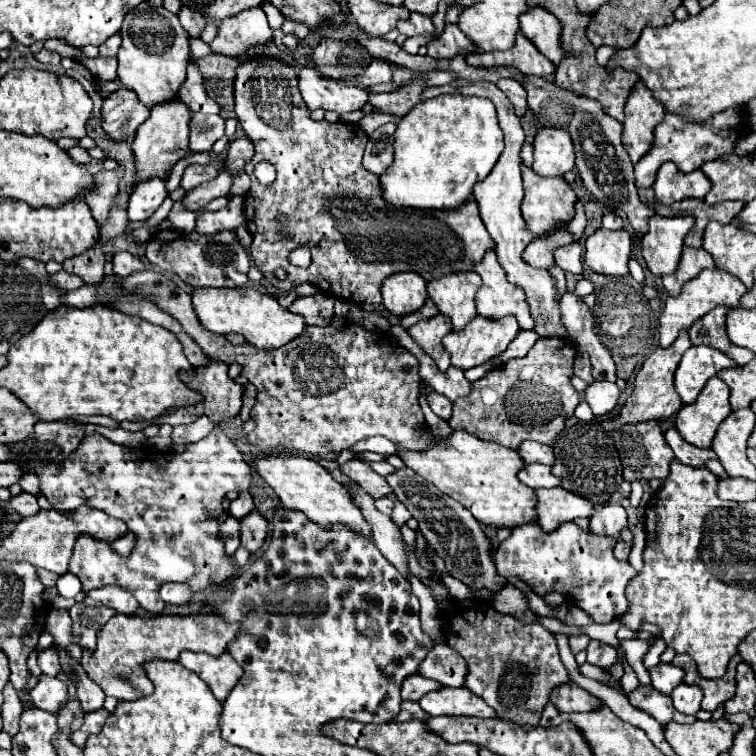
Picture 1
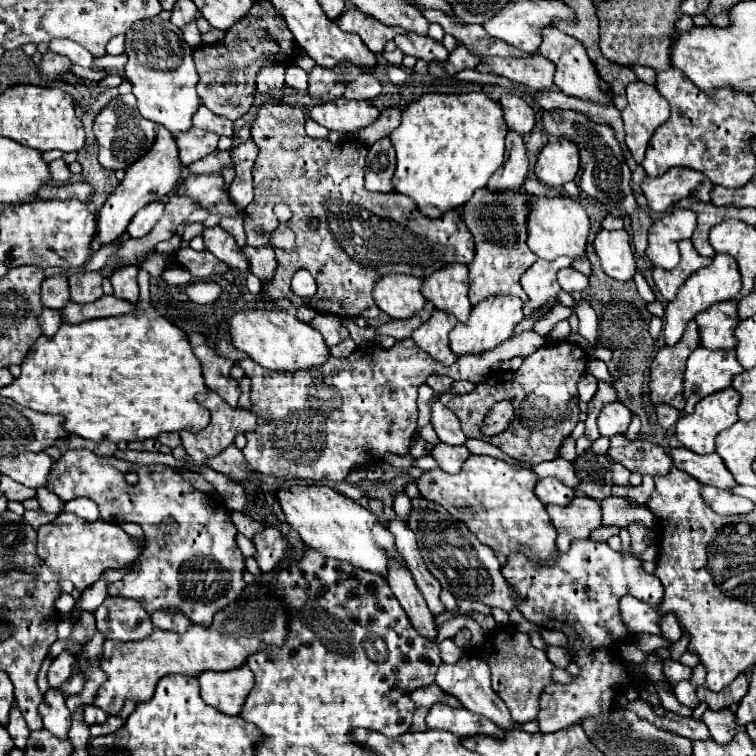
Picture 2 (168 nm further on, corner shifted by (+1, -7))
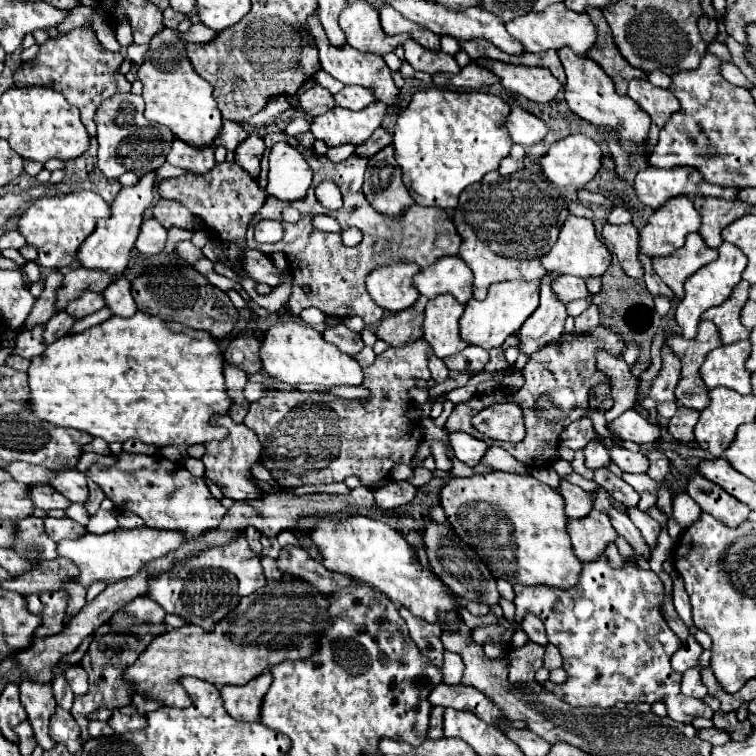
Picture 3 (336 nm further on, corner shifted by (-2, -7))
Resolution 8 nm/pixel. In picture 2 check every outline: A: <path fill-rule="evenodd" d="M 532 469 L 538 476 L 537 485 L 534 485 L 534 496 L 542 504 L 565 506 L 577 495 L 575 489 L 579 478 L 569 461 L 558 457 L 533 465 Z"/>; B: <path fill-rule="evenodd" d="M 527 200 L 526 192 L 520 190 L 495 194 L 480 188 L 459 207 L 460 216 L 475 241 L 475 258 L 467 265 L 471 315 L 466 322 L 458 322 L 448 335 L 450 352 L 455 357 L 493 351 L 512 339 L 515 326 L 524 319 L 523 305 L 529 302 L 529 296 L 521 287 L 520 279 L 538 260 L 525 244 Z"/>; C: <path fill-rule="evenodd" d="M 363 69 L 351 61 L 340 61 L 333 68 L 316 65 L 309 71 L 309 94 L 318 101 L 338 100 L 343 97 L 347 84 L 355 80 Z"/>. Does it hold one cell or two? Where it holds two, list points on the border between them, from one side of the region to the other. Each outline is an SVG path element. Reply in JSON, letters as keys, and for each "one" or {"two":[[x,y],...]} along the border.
{"A":{"two":[[538,479],[545,476],[556,477],[574,490]]},"B":{"two":[[523,303],[515,295],[502,294],[492,295],[472,307]]},"C":"one"}

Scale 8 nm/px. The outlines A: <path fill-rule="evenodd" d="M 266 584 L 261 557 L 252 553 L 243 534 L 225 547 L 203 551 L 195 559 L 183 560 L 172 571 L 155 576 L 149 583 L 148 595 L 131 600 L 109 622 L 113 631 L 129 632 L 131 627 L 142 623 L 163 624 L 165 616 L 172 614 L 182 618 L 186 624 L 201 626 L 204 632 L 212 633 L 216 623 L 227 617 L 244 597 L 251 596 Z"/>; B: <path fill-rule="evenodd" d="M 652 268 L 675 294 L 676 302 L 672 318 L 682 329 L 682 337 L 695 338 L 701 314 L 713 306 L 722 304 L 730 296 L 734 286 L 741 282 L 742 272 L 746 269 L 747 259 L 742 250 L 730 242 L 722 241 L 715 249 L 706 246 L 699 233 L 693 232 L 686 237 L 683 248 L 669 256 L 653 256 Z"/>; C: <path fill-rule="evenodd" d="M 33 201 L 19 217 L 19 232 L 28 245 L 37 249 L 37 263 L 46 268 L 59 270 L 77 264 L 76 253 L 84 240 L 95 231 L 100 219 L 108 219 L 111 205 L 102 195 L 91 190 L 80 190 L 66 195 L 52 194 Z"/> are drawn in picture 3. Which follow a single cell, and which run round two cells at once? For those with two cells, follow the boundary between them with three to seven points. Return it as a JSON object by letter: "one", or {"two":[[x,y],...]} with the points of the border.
{"A":{"two":[[147,596],[150,596],[167,613]]},"B":{"two":[[717,249],[717,256],[700,267],[683,284],[684,294],[676,301]]},"C":"one"}

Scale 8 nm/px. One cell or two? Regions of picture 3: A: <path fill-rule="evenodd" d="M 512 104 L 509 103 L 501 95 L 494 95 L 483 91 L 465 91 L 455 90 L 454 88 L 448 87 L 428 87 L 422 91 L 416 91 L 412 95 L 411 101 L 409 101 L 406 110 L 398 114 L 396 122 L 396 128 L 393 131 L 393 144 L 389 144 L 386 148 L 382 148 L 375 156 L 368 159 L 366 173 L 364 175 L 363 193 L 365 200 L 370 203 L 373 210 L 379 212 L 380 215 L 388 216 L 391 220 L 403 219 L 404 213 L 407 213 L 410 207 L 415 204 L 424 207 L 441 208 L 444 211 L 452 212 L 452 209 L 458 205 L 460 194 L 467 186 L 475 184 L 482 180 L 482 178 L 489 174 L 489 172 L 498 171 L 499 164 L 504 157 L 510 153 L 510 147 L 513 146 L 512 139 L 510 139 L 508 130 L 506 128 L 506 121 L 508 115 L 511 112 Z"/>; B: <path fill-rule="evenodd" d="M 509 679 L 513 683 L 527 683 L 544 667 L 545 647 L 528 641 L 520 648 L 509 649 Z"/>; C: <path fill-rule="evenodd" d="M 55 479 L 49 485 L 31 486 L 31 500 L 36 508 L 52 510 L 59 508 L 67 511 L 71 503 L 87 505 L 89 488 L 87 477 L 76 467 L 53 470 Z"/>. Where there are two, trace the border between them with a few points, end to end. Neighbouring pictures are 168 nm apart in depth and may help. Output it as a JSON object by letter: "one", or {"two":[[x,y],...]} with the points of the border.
{"A":{"two":[[393,144],[394,156],[401,170],[402,181],[415,203]]},"B":"one","C":{"two":[[50,483],[60,492],[71,502]]}}

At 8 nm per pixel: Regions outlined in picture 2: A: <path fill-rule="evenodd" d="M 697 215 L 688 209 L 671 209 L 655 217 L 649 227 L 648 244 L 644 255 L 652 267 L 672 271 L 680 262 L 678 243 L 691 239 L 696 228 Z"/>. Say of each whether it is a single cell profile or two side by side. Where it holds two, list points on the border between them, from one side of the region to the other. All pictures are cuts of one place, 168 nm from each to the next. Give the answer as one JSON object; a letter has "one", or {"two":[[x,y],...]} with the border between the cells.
{"A":"one"}

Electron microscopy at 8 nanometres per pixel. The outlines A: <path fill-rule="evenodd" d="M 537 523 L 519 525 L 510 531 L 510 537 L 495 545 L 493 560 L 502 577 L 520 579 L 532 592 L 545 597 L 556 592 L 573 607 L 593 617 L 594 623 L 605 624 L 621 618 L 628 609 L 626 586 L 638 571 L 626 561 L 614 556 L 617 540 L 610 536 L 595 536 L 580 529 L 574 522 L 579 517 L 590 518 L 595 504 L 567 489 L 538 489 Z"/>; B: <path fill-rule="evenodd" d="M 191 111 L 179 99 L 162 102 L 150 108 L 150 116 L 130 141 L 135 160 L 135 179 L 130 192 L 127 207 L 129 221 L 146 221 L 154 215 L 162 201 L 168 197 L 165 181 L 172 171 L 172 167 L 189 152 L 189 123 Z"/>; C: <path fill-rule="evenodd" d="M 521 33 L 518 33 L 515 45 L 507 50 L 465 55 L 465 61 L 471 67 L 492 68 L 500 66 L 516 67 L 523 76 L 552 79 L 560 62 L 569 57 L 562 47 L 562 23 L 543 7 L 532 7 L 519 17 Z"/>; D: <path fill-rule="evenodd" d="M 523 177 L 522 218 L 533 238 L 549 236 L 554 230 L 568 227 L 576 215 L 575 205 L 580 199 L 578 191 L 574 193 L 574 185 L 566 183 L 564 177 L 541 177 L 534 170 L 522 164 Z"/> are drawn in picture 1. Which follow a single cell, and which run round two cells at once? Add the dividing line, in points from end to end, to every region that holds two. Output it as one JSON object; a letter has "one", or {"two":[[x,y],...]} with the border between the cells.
{"A":{"two":[[572,522],[563,522],[552,532],[544,531],[537,523]]},"B":{"two":[[164,181],[160,178],[151,177],[133,186]]},"C":{"two":[[521,33],[538,50],[556,67]]},"D":"one"}

